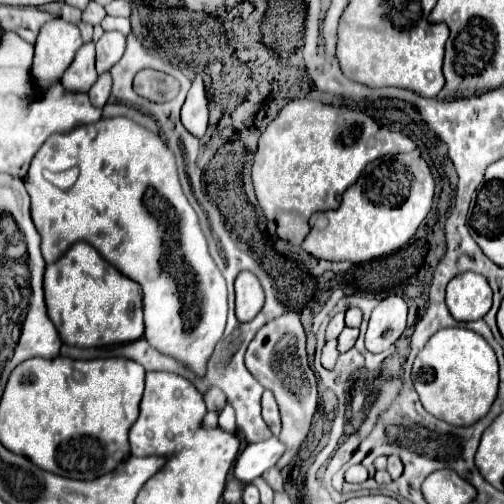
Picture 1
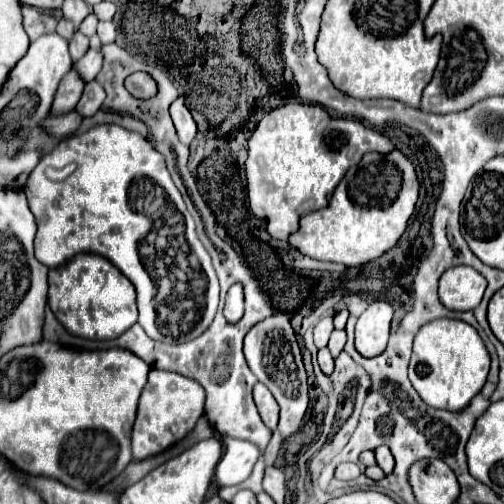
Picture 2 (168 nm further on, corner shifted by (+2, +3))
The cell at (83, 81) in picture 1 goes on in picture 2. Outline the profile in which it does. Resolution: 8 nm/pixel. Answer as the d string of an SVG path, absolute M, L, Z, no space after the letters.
M72 69L62 81L60 81L60 87L56 91L56 97L54 97L54 105L52 105L52 115L64 115L68 111L72 111L82 95L82 89L84 89L84 81L78 77L78 73Z

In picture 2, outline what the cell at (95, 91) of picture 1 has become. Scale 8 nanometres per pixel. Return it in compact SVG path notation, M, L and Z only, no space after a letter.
M90 81L90 83L86 83L86 89L84 89L84 93L76 105L76 111L82 117L92 117L100 109L104 97L106 97L106 93L104 93L102 85L98 85L96 81Z

